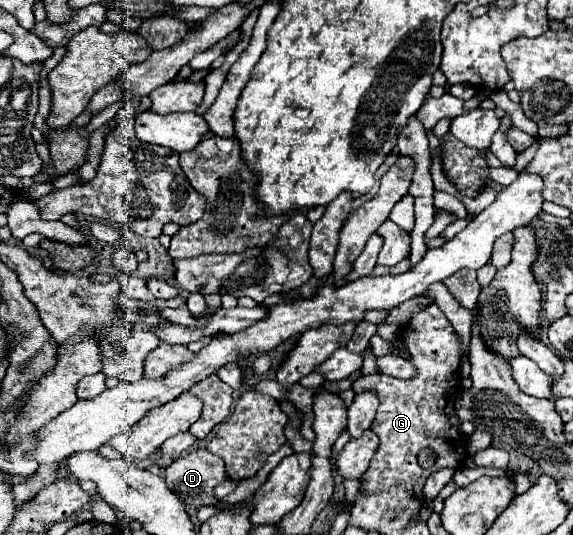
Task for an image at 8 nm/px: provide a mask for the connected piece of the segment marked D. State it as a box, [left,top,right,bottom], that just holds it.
[164,449,226,509]

